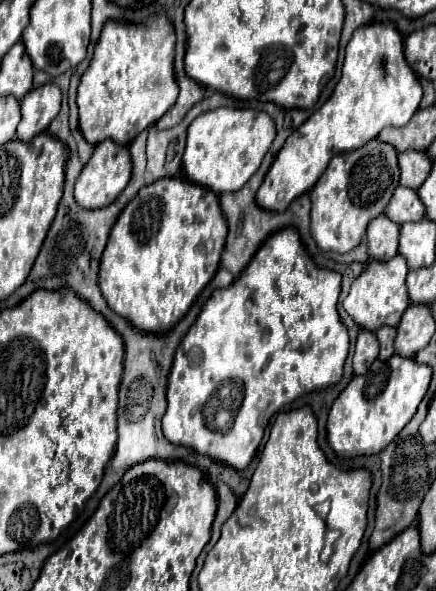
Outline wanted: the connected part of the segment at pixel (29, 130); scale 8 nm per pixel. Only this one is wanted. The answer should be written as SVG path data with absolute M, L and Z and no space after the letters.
M54 83L40 85L22 99L22 121L16 137L30 141L36 133L44 133L52 123L52 117L60 111L60 89Z

